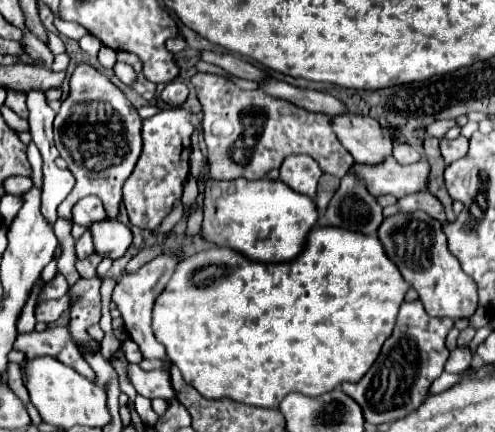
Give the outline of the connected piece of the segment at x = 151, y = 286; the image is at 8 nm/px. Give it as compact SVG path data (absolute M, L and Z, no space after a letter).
M159 255L153 261L145 263L133 275L121 275L119 283L113 289L113 301L115 301L117 309L123 315L125 329L127 329L129 337L139 345L139 349L141 349L141 353L143 353L145 359L167 359L165 347L155 339L155 333L151 329L151 311L153 311L155 299L165 289L165 285L171 279L175 267L177 267L177 259L175 257L171 257L171 255Z

